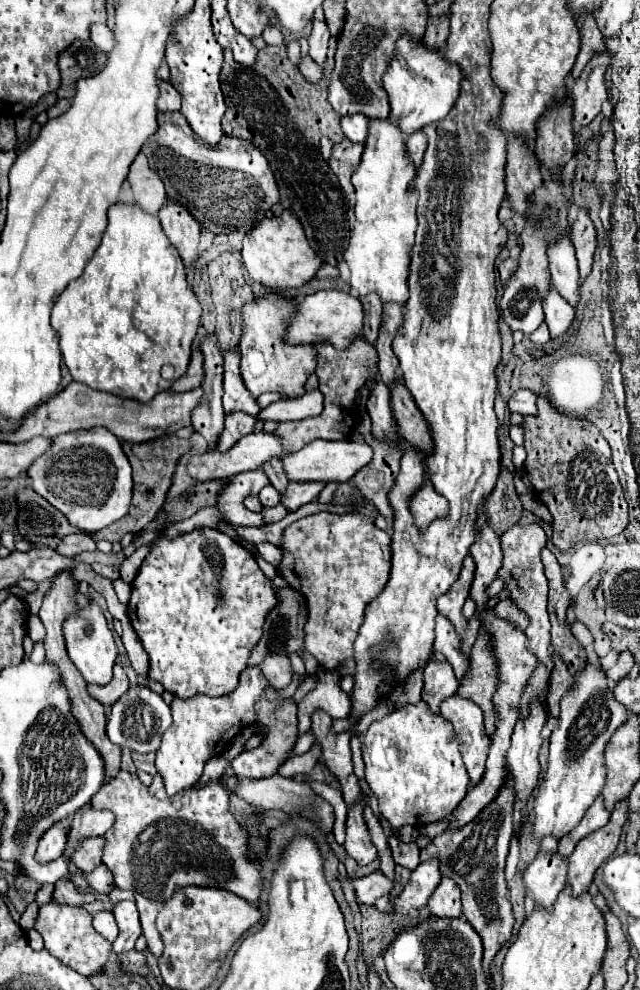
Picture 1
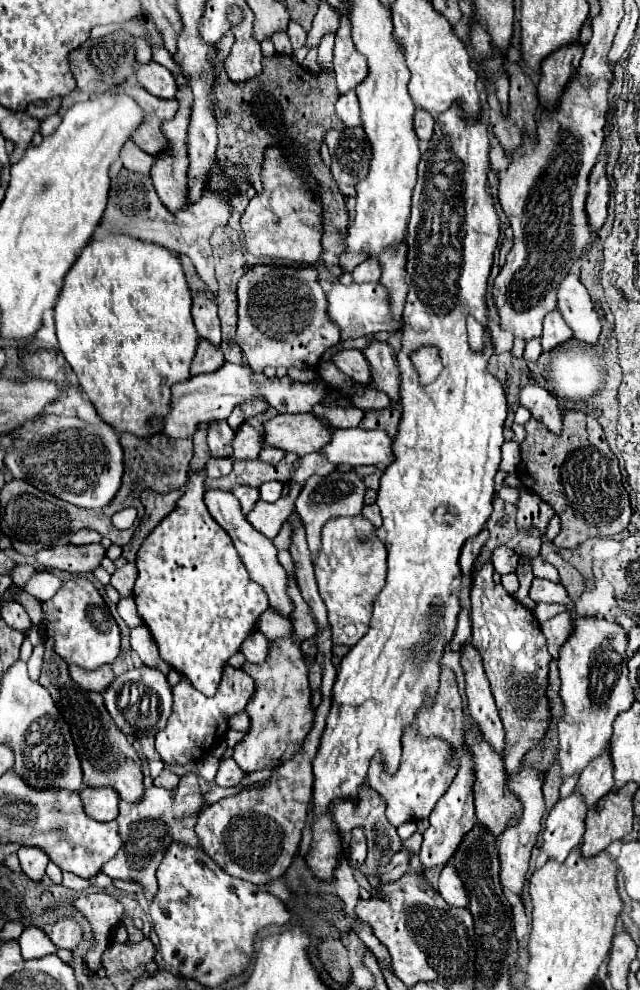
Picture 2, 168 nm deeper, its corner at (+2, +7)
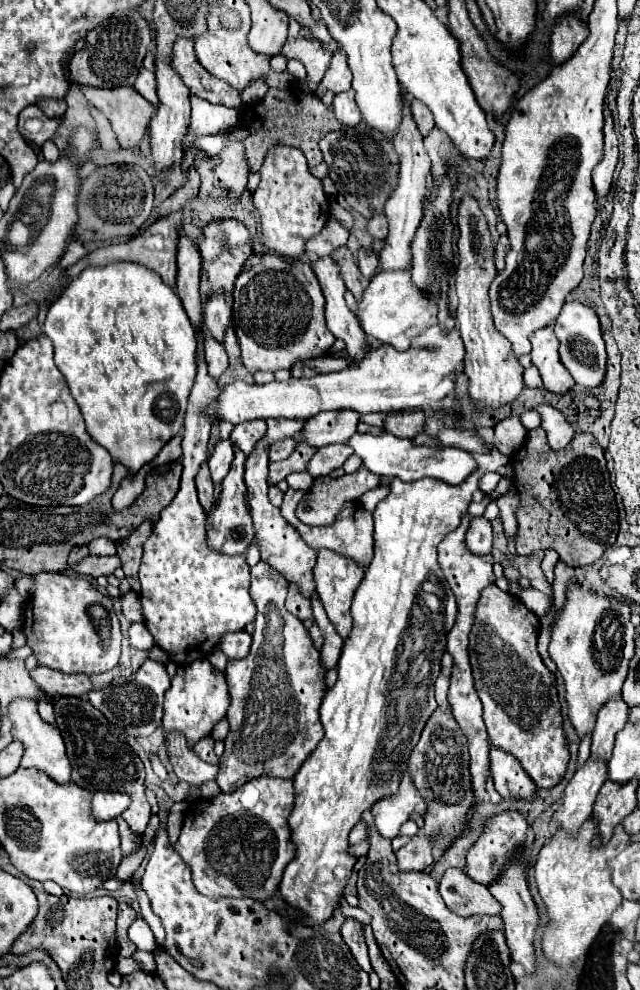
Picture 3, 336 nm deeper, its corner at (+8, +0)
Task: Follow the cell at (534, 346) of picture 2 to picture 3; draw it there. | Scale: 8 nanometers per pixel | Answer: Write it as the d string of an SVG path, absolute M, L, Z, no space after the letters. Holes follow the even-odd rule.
M529 367L529 369L525 369L525 385L527 387L531 387L531 389L541 389L543 387L543 381L541 381L541 377L539 377L539 371L535 369L535 367Z

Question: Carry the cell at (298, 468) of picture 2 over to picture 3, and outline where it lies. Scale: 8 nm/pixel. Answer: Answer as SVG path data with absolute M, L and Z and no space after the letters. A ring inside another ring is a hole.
M335 443L335 445L325 445L315 453L315 457L309 461L307 471L313 477L329 475L331 471L339 469L349 457L351 457L351 447L347 443Z

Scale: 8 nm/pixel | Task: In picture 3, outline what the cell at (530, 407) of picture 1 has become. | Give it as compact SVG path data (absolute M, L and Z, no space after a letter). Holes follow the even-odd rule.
M539 405L539 407L535 407L535 411L539 411L541 417L543 417L541 427L547 431L547 439L549 439L551 449L563 449L563 447L567 447L573 441L575 429L563 417L561 411L557 411L551 405Z

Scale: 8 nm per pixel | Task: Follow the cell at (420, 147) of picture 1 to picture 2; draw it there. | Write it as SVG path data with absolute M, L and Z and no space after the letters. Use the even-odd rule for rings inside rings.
M415 110L415 118L413 118L413 126L415 126L415 134L419 140L427 142L433 136L433 116L425 110Z

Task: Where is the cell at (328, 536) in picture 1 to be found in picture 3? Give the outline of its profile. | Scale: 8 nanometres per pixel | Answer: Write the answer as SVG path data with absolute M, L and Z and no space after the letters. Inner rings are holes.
M321 549L319 551L319 559L317 559L317 565L315 565L317 593L321 597L321 603L323 603L323 607L327 611L329 621L335 625L337 633L343 639L347 639L347 635L349 635L349 631L353 627L353 619L349 615L349 609L351 609L351 601L353 601L355 589L359 587L359 581L363 579L363 573L365 571L355 561L351 561L351 559L343 557L343 555L337 555L337 553L329 551L329 549Z

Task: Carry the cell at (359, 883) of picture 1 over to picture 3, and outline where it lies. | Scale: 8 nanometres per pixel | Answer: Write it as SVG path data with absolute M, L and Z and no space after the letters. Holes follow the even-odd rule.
M423 833L411 837L411 841L397 851L399 857L399 869L401 871L423 871L429 865L433 865L433 853L431 843Z

